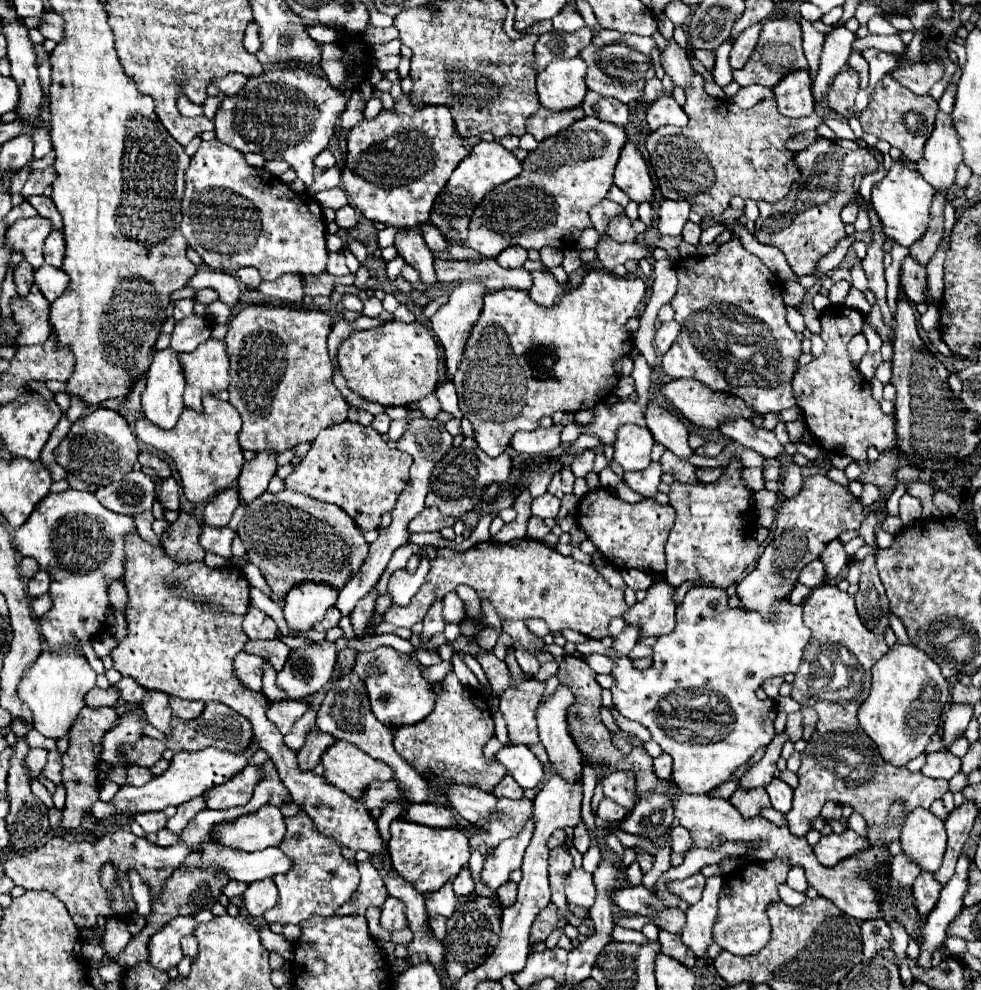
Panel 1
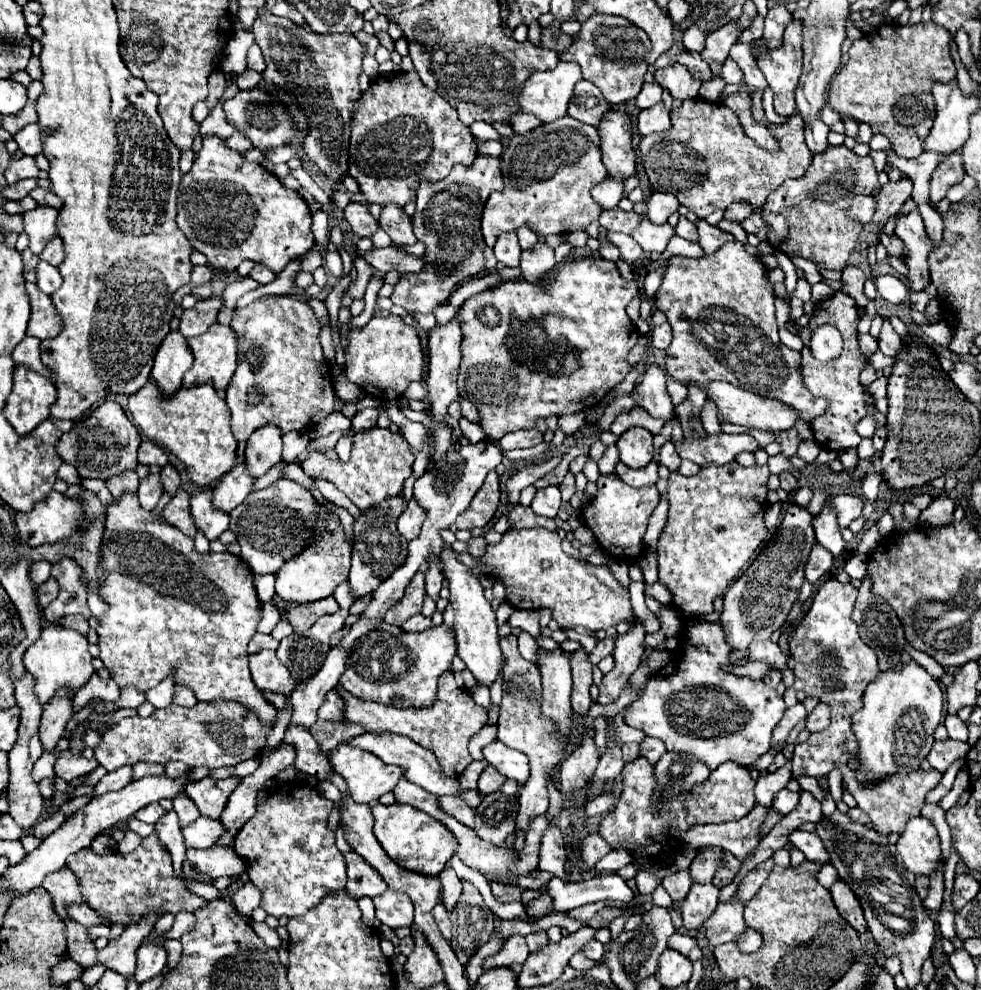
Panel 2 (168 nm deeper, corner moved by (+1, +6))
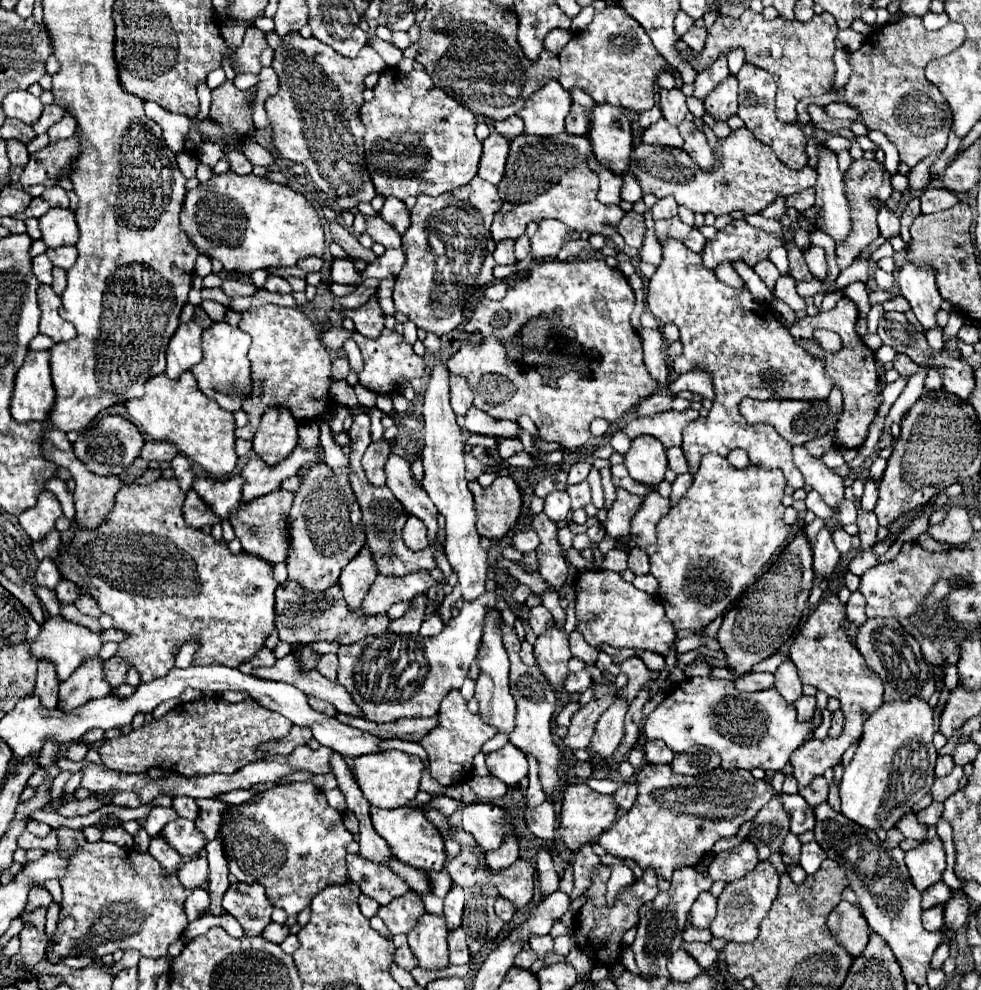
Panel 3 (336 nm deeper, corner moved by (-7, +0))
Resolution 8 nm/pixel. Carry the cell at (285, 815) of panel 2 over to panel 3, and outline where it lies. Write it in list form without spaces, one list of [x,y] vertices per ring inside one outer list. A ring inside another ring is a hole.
[[[292,782],[286,786],[272,786],[254,802],[244,802],[228,808],[220,826],[220,836],[224,838],[230,872],[238,878],[238,882],[262,884],[266,888],[266,896],[272,902],[272,906],[284,910],[288,916],[298,916],[304,908],[312,904],[312,898],[326,886],[344,884],[350,880],[344,856],[346,844],[352,842],[354,836],[344,826],[342,814],[328,804],[324,792],[316,788],[312,782]]]

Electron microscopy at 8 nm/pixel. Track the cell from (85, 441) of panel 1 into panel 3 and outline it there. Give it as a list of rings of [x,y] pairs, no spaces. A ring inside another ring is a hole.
[[[102,416],[92,424],[78,440],[72,444],[76,458],[86,464],[86,468],[98,476],[120,476],[138,456],[144,446],[144,436],[140,430],[122,416]]]

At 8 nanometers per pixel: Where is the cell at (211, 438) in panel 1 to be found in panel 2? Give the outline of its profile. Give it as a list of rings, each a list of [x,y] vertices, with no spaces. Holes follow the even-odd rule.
[[[150,380],[144,388],[128,398],[128,410],[132,420],[144,436],[172,452],[186,464],[188,478],[198,488],[208,488],[220,480],[236,462],[236,440],[230,432],[230,410],[226,402],[216,394],[212,384],[200,384],[192,388],[180,388],[172,394],[172,400],[160,394],[160,388]]]

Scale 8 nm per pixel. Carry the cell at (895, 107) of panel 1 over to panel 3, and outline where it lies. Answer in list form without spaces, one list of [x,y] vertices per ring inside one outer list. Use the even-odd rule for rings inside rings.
[[[906,14],[900,22],[878,26],[864,44],[848,56],[852,76],[844,86],[844,102],[858,110],[868,130],[880,130],[898,148],[900,162],[914,168],[930,154],[938,154],[948,140],[952,112],[940,90],[924,76],[924,68],[932,58],[954,52],[964,42],[964,26],[948,24],[930,32],[922,24],[922,16]]]

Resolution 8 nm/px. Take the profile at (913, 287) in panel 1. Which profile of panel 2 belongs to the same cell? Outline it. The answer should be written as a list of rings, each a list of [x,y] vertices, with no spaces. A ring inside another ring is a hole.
[[[880,232],[880,234],[878,234],[878,240],[880,240],[880,244],[884,244],[884,246],[886,246],[888,256],[902,258],[902,252],[904,252],[904,242],[900,242],[900,238],[896,238],[896,234],[888,236],[888,234]]]

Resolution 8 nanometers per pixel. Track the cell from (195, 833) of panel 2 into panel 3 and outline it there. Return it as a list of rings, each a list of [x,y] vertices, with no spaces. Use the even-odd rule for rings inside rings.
[[[180,818],[168,824],[160,836],[166,838],[172,844],[172,848],[176,848],[182,856],[190,856],[190,858],[200,856],[200,852],[208,844],[204,834],[196,828],[194,822],[180,820]]]

